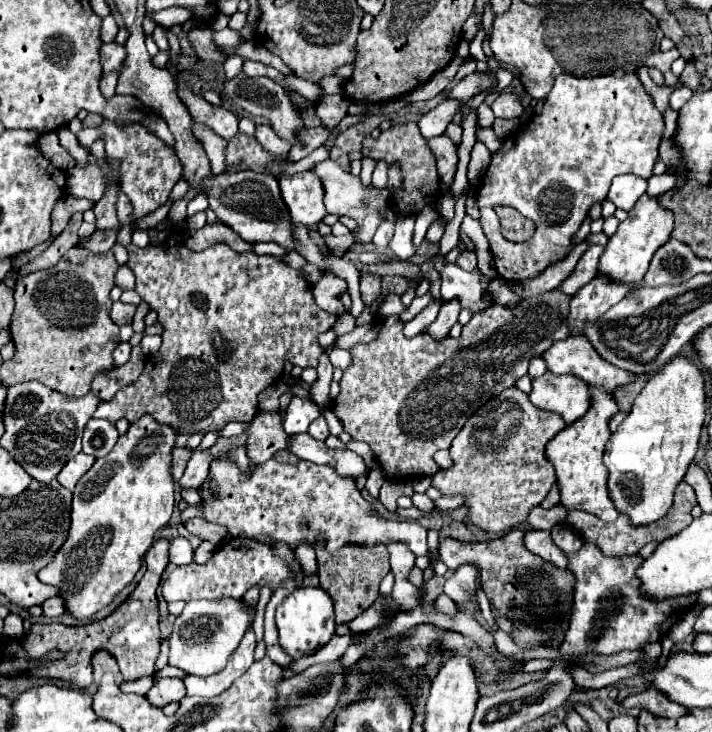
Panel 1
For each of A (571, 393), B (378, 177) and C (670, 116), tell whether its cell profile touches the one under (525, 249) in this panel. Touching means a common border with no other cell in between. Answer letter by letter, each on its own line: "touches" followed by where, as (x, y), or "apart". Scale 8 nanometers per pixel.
A: apart
B: apart
C: touches (663, 126)

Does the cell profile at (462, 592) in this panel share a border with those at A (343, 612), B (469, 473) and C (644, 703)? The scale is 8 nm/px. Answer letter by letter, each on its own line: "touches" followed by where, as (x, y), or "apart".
A: apart
B: apart
C: apart

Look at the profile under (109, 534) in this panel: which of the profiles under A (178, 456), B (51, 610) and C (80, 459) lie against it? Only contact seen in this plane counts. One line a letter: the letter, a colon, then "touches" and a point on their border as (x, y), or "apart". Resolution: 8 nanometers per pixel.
A: touches (170, 465)
B: touches (63, 602)
C: touches (84, 475)

